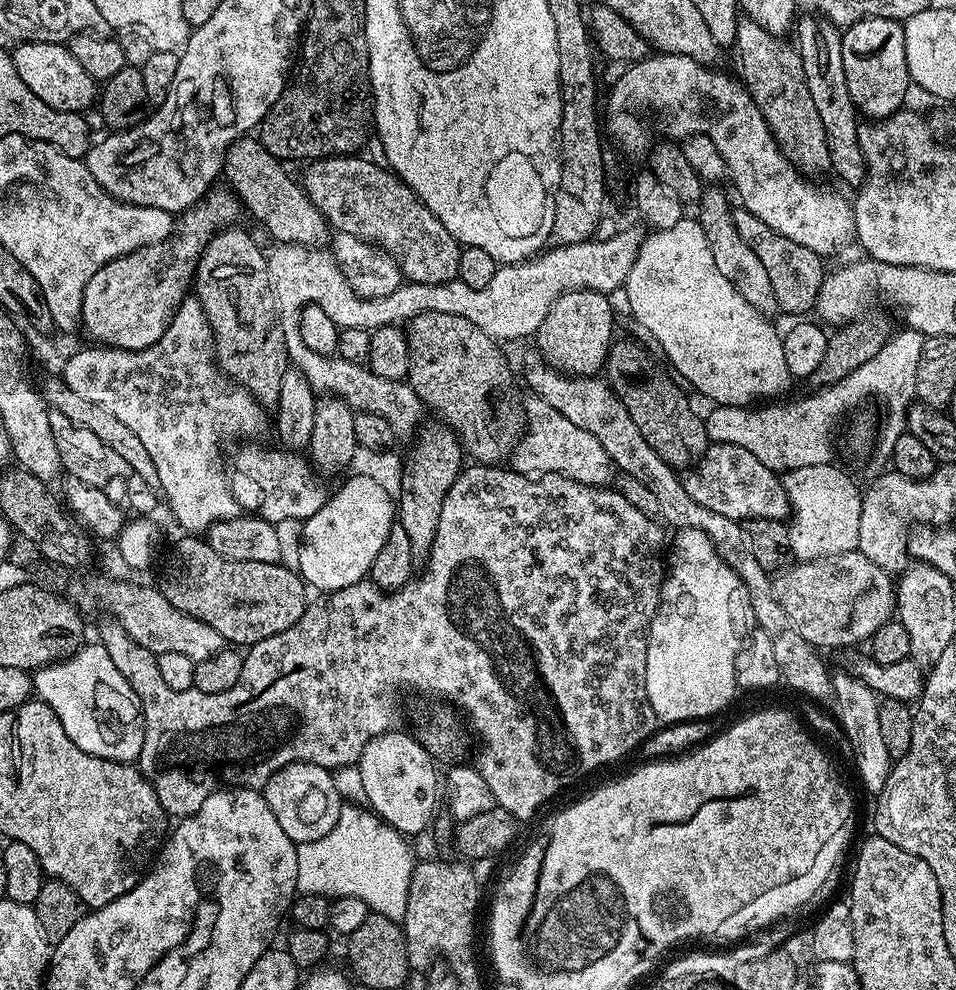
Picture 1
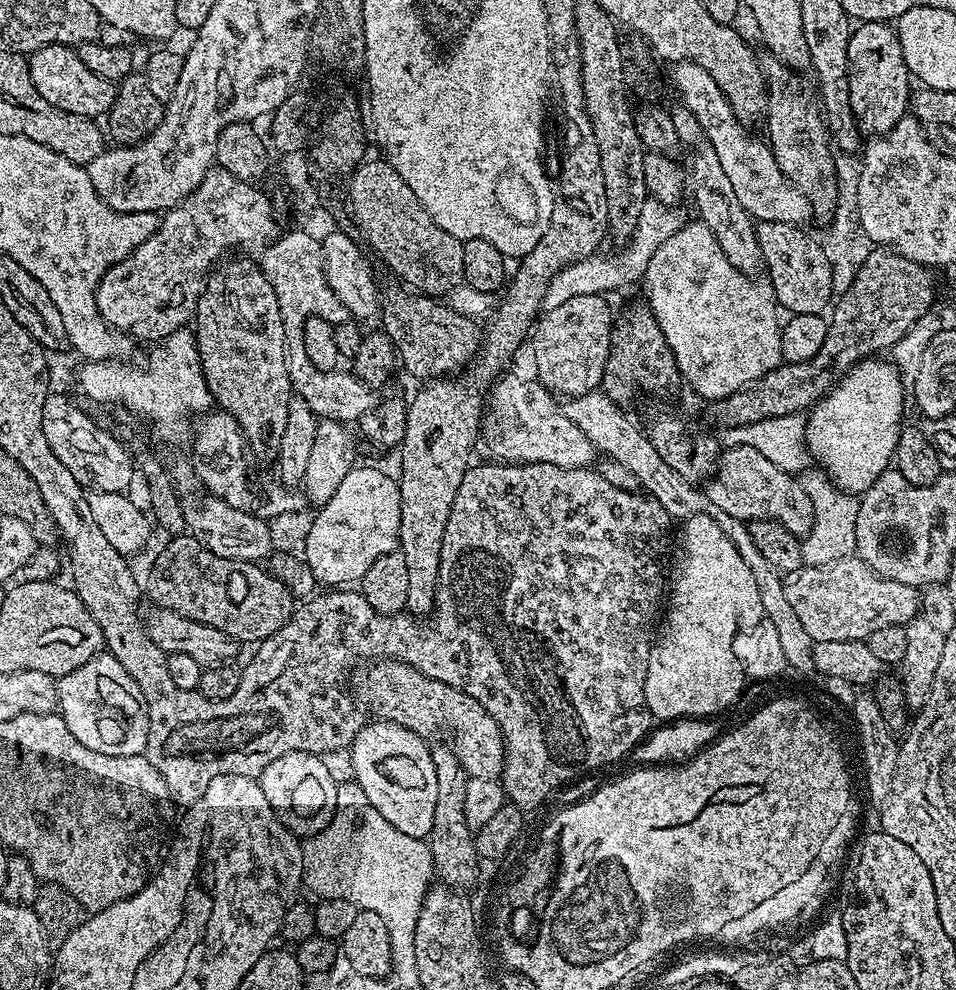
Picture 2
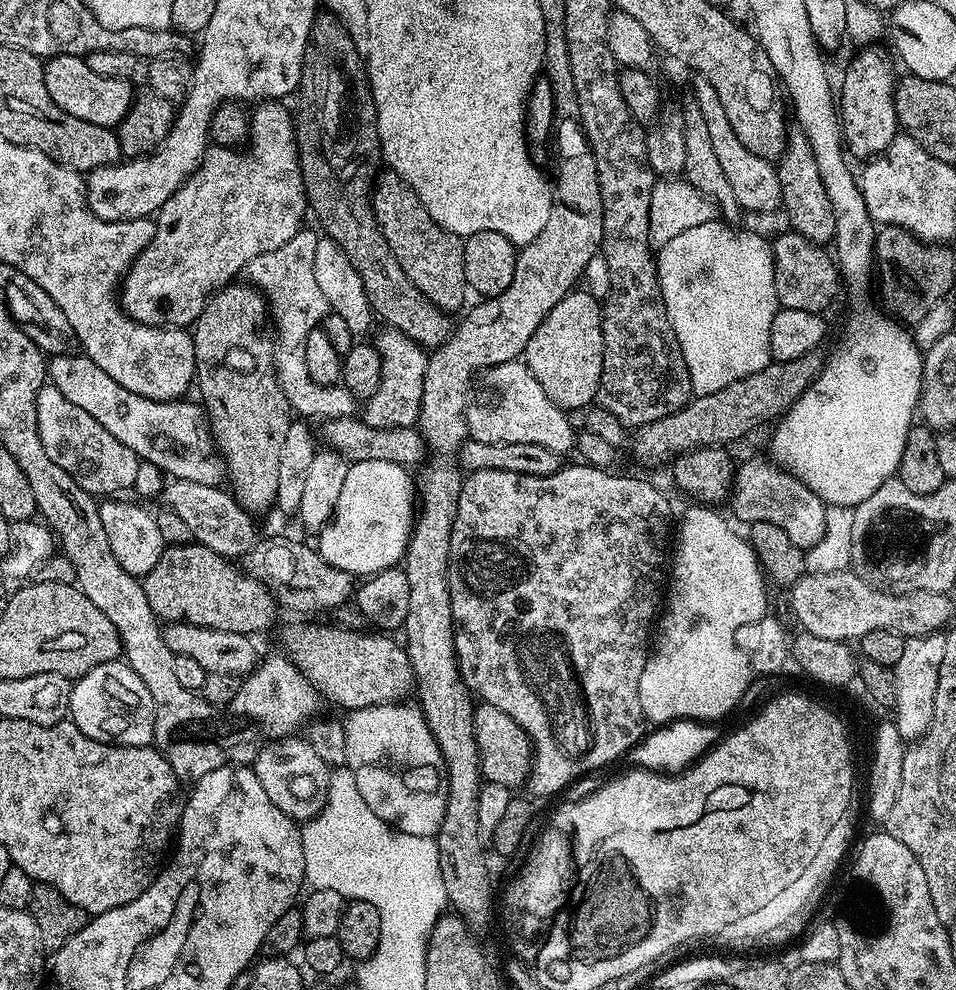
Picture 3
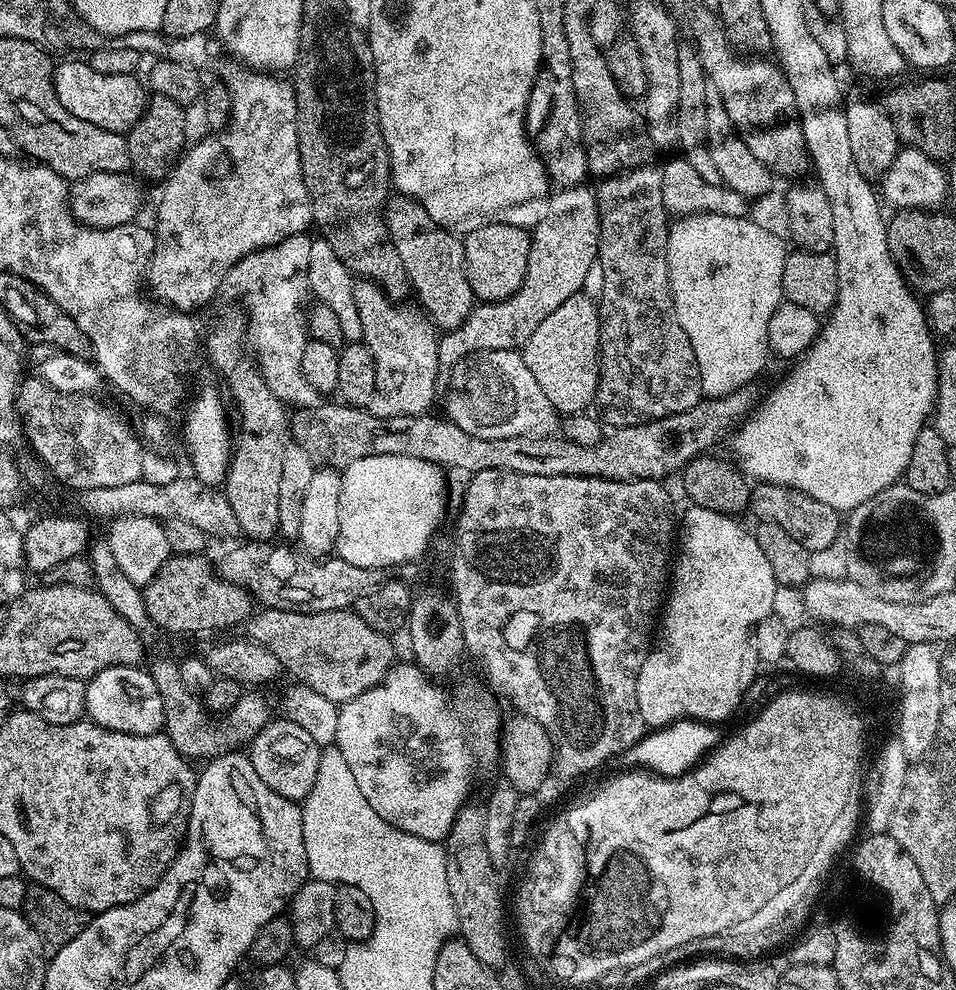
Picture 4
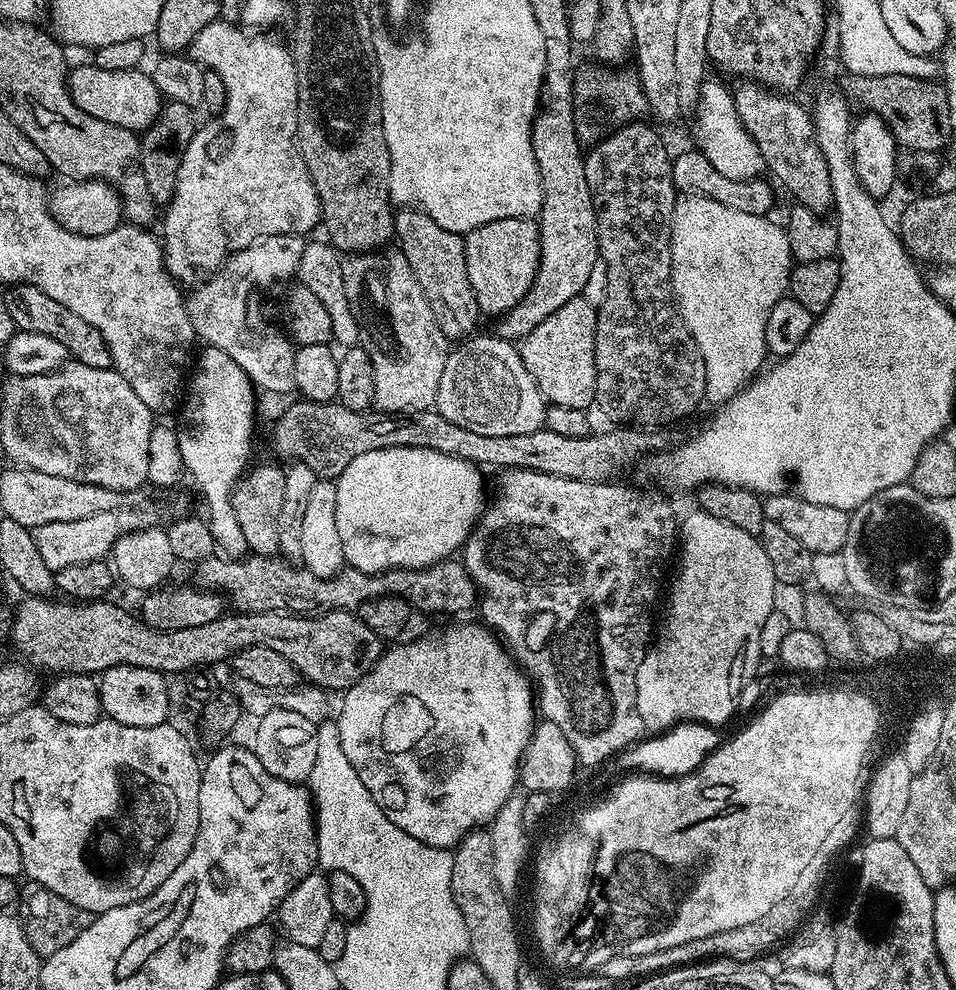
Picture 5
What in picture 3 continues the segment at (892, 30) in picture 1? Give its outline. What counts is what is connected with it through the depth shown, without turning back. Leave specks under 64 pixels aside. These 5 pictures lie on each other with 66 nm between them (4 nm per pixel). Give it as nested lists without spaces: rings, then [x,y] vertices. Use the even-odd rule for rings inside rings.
[[[864,46],[859,49],[860,53],[853,58],[848,64],[848,69],[844,72],[844,81],[839,81],[838,84],[838,111],[840,113],[840,126],[844,129],[844,147],[853,157],[854,155],[860,159],[860,162],[867,162],[873,156],[882,154],[882,150],[886,150],[886,146],[890,146],[890,142],[894,142],[894,138],[898,135],[898,125],[896,122],[896,81],[898,79],[897,73],[892,73],[892,64],[888,61],[888,56],[884,52],[879,52],[879,47]]]

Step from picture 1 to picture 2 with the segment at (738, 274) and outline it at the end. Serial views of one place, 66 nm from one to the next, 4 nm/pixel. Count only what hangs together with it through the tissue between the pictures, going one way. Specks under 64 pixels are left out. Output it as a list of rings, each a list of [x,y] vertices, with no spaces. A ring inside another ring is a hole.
[[[705,142],[695,147],[691,153],[692,172],[690,168],[690,196],[696,203],[699,223],[705,224],[714,234],[722,254],[744,276],[759,277],[765,271],[762,250],[758,246],[758,238],[754,221],[748,211],[738,202],[738,194],[734,194],[734,186],[730,178],[726,178],[726,170],[722,170],[722,162],[718,162],[718,154],[714,154],[712,145]]]

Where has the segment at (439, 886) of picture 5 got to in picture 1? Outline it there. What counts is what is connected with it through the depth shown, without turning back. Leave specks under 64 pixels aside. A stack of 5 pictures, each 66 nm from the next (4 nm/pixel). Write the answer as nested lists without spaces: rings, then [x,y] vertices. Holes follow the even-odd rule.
[[[356,802],[343,805],[334,830],[314,842],[296,845],[297,889],[306,896],[360,898],[372,912],[403,921],[414,867],[409,842],[375,812]]]

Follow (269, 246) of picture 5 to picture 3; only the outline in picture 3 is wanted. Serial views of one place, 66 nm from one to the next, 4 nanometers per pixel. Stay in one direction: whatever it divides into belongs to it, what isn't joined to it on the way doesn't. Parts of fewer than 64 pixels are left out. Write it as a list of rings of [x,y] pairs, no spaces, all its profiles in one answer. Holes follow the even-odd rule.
[[[302,230],[294,234],[290,242],[278,246],[278,250],[266,250],[266,254],[258,254],[258,258],[251,260],[246,269],[247,283],[264,293],[274,321],[274,336],[278,341],[274,348],[276,377],[282,386],[282,394],[286,394],[286,402],[290,402],[297,417],[317,422],[353,415],[358,408],[358,401],[348,388],[319,384],[308,379],[304,340],[310,330],[319,325],[330,311],[326,294],[322,294],[322,289],[314,278],[314,250],[318,250],[320,239],[317,233]]]

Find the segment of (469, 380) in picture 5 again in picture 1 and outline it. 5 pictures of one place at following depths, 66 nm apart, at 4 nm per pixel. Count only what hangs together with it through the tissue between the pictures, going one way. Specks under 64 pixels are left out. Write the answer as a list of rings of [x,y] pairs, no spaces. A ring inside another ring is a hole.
[[[529,395],[527,399],[522,404],[526,413],[526,431],[514,453],[515,471],[529,478],[537,474],[551,474],[583,484],[607,485],[613,479],[614,465],[606,450],[602,450],[602,442],[598,442],[594,434],[586,434],[586,430],[574,426],[570,418],[562,418],[562,414],[558,414],[550,402],[542,402],[540,396]]]

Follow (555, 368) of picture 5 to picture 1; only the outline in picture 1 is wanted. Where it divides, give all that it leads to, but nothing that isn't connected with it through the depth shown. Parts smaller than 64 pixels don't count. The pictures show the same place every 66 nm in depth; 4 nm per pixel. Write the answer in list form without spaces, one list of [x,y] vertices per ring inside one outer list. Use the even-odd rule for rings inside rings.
[[[578,290],[567,292],[550,306],[546,318],[542,318],[542,326],[538,326],[534,343],[540,347],[539,355],[545,364],[551,368],[557,368],[559,372],[570,376],[596,376],[603,369],[604,362],[608,358],[608,350],[614,343],[612,336],[612,304],[607,295],[594,290]]]

